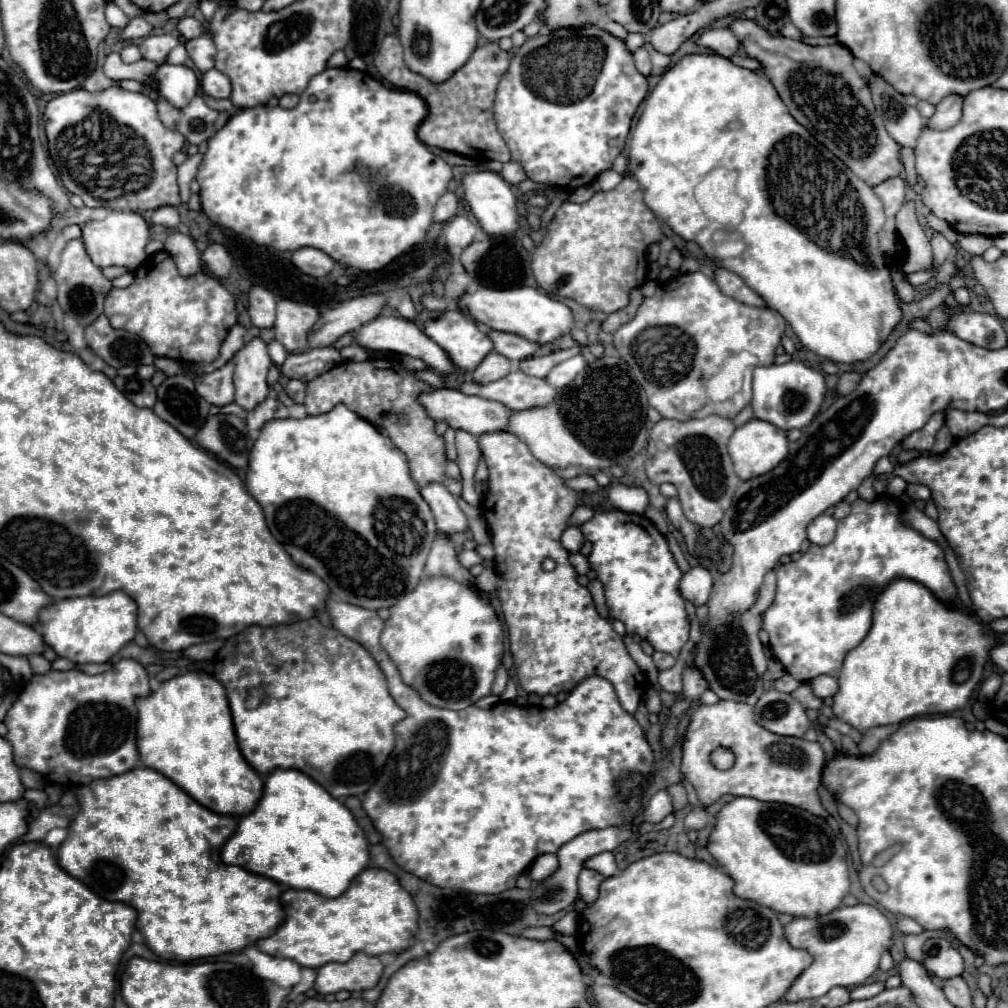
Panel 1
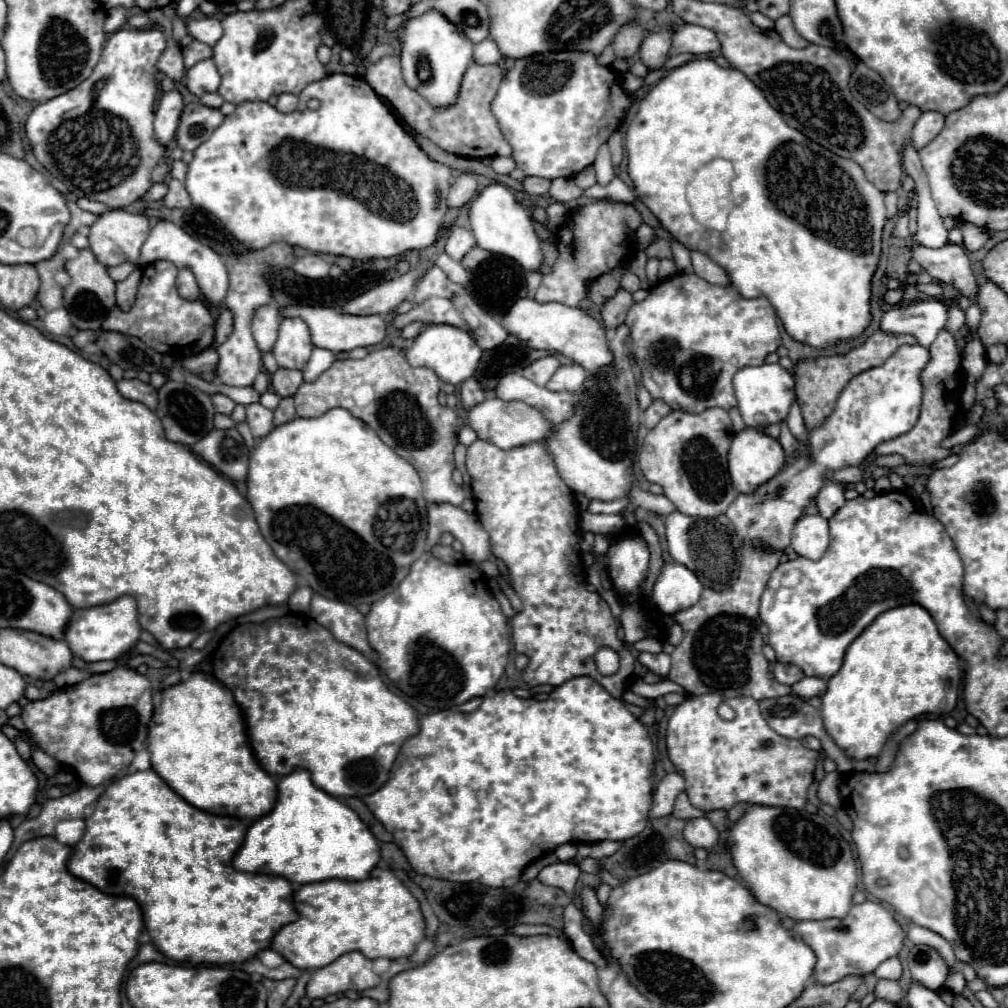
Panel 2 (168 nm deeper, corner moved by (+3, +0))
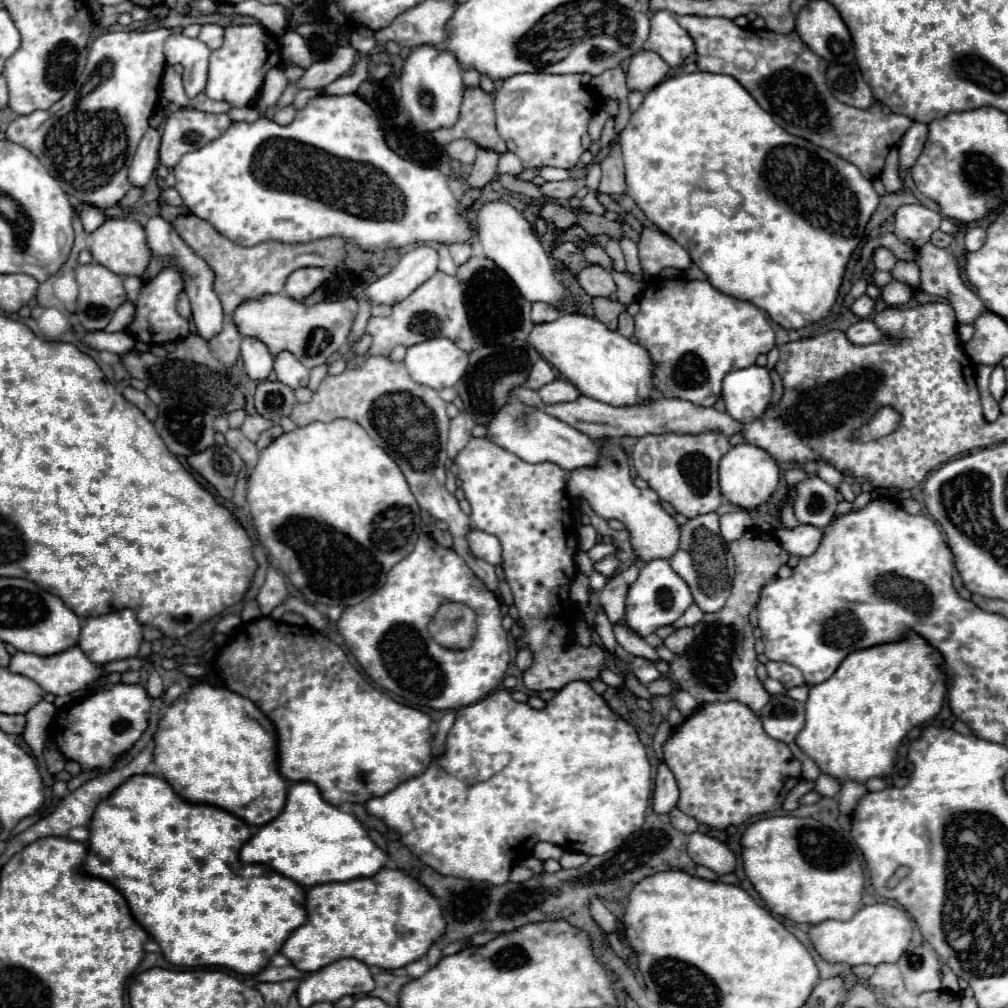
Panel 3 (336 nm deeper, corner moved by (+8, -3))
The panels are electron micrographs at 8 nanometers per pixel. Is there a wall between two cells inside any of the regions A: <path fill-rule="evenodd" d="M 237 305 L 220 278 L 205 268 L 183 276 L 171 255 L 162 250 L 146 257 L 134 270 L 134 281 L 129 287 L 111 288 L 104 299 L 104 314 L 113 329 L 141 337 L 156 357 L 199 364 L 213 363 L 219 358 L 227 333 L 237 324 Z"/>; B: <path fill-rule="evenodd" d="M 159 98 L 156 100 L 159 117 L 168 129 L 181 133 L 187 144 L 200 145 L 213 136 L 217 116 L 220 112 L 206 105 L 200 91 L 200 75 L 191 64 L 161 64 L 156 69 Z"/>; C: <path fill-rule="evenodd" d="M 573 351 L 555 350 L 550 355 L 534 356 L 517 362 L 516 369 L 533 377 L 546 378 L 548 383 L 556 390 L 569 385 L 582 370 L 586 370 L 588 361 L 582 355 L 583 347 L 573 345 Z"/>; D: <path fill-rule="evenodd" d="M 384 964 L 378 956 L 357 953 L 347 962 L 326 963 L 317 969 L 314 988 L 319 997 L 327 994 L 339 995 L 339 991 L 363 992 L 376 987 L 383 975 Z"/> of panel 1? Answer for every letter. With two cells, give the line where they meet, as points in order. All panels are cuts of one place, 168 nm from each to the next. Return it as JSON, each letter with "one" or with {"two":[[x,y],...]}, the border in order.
{"A":"one","B":{"two":[[198,93],[183,107],[177,107],[162,96],[160,97]]},"C":{"two":[[580,354],[561,360],[546,375],[546,378]]},"D":"one"}

